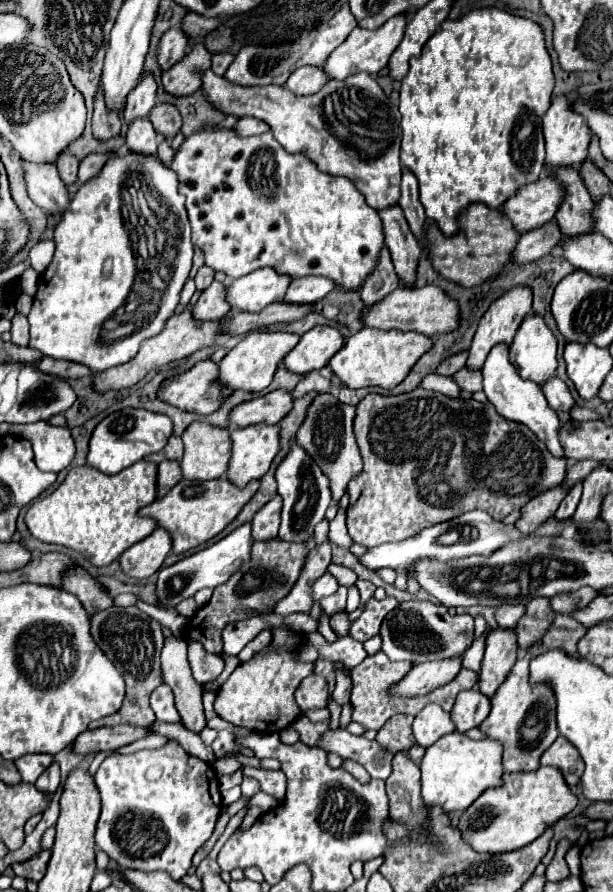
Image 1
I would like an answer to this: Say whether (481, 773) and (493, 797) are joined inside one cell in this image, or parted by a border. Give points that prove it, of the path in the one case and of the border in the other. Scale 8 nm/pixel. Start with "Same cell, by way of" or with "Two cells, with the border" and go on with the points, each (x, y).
Two cells, with the border (464, 811), (474, 800), (478, 799), (478, 796), (484, 790), (501, 786), (502, 776), (505, 773)

